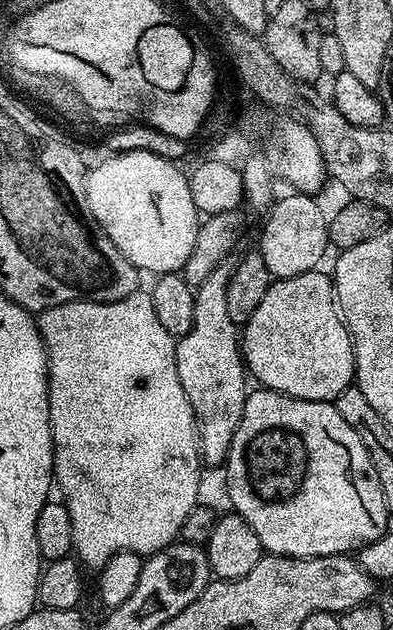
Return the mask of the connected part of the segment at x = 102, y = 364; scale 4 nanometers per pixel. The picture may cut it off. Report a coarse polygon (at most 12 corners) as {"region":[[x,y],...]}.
{"region":[[150,292],[38,314],[73,553],[156,553],[200,504]]}

